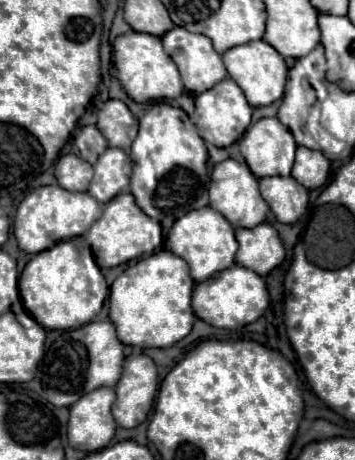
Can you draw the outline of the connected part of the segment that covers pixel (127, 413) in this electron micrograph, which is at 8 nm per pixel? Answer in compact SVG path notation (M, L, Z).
M130 355L124 363L124 373L116 385L118 399L112 405L112 415L120 427L132 429L140 425L152 405L158 391L158 371L156 363L144 355Z

